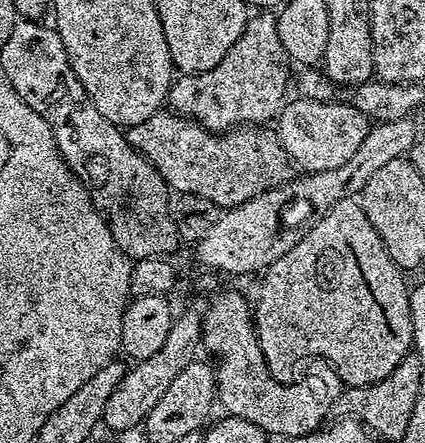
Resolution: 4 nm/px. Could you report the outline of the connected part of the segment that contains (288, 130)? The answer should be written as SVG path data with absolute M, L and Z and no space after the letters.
M300 96L294 99L294 102L289 100L282 105L281 113L275 119L277 138L283 144L289 161L306 175L327 172L347 164L347 160L351 160L352 154L359 149L359 144L367 140L370 118L348 101L320 102Z

